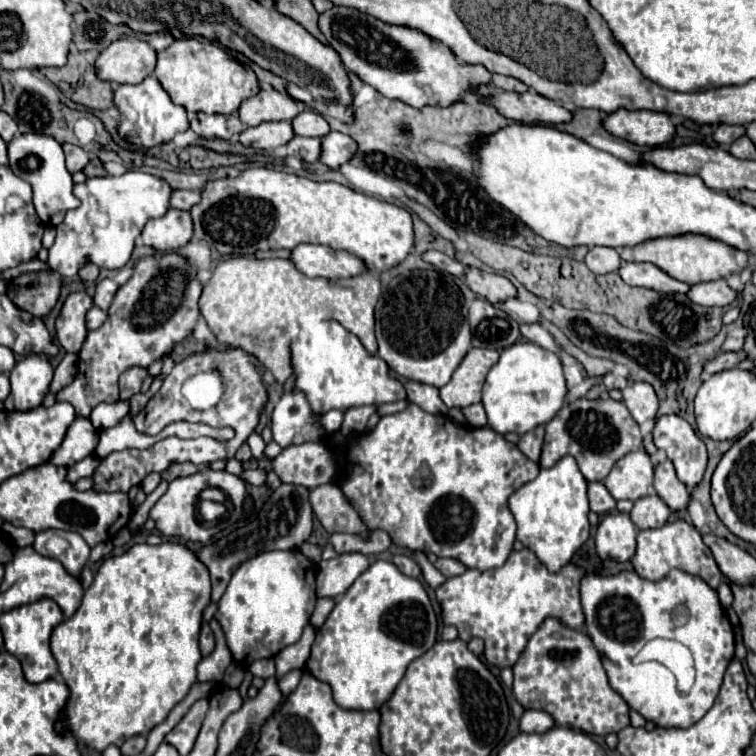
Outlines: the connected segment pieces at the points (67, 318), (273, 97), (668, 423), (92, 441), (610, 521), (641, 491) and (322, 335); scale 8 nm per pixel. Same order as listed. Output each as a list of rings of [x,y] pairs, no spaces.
[[[74,291],[66,297],[62,311],[56,319],[56,337],[60,347],[64,347],[68,353],[80,351],[86,337],[84,317],[92,305],[92,297],[86,291]]]
[[[260,89],[258,95],[244,99],[240,109],[240,119],[248,127],[262,121],[292,121],[298,115],[296,101],[276,89]]]
[[[662,415],[652,429],[654,445],[674,463],[676,475],[688,487],[700,483],[706,469],[706,445],[680,415]]]
[[[78,417],[70,425],[60,449],[52,455],[50,463],[72,467],[74,463],[82,461],[84,457],[88,457],[88,455],[92,455],[96,451],[98,435],[100,435],[100,431],[88,419]]]
[[[608,513],[596,531],[596,551],[602,559],[610,557],[616,561],[628,561],[636,551],[636,527],[626,513]]]
[[[632,451],[616,461],[610,475],[604,479],[604,485],[614,499],[636,501],[648,495],[652,479],[654,467],[648,453]]]
[[[320,321],[304,325],[292,339],[292,365],[296,375],[296,389],[304,391],[316,413],[330,409],[350,409],[358,405],[382,405],[406,399],[406,391],[400,381],[388,375],[388,365],[370,355],[356,335],[346,331],[336,321]]]

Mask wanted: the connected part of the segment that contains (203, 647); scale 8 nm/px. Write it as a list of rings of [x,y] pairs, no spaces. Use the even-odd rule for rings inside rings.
[[[204,621],[202,629],[200,629],[200,651],[206,657],[212,649],[214,649],[214,635],[212,635],[212,629],[208,627],[208,623]]]

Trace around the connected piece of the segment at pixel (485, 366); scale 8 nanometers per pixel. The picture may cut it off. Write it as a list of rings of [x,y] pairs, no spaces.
[[[472,347],[458,369],[452,373],[452,379],[440,389],[440,399],[446,407],[468,407],[480,401],[482,383],[490,367],[498,361],[498,351]]]

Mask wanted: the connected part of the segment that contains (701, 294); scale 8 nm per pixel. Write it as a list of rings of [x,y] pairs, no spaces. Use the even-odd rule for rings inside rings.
[[[724,279],[694,283],[686,295],[690,301],[702,307],[724,307],[736,299],[736,291],[730,289]]]

